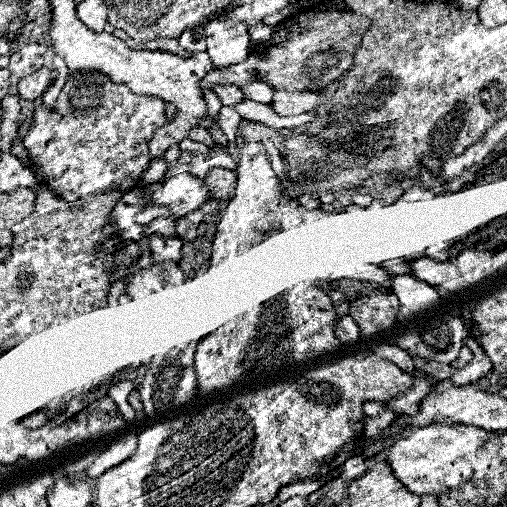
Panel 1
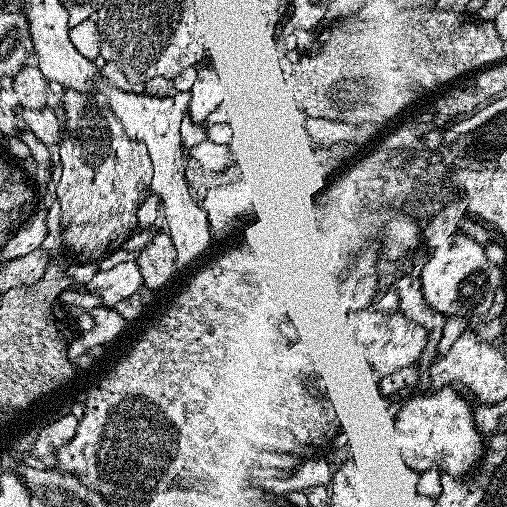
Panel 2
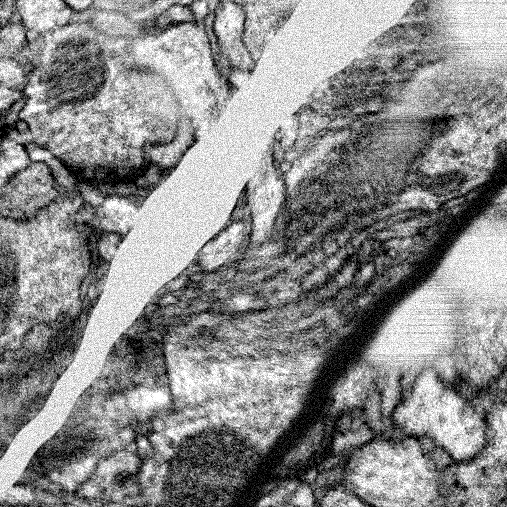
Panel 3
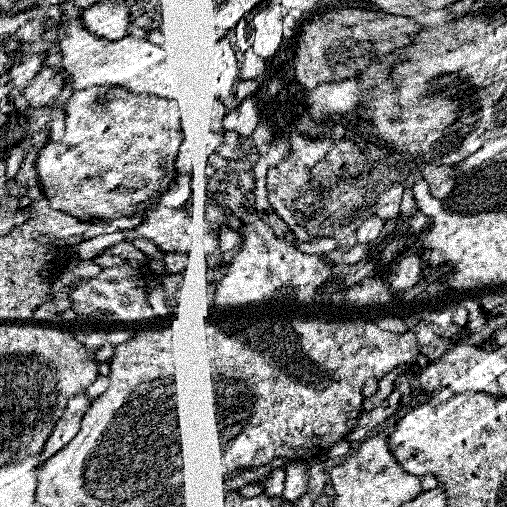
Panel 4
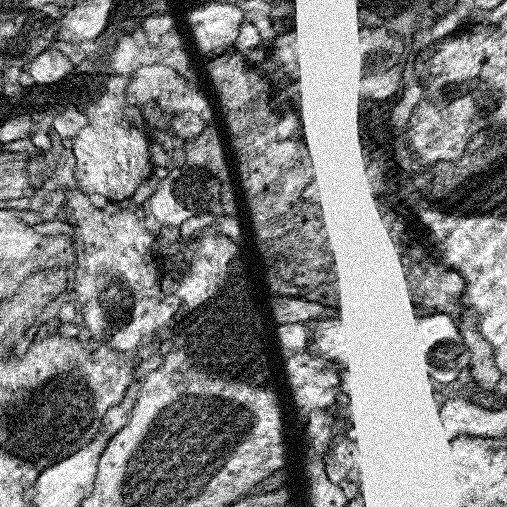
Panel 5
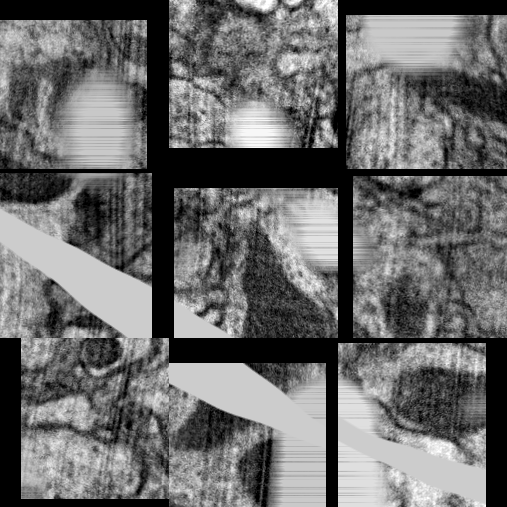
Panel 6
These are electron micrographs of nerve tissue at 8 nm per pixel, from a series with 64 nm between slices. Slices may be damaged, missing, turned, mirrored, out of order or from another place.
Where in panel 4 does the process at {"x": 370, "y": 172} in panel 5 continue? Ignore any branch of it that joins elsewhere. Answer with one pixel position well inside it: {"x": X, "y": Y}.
{"x": 388, "y": 207}

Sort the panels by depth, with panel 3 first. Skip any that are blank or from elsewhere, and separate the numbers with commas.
3, 2, 1, 4, 6, 5

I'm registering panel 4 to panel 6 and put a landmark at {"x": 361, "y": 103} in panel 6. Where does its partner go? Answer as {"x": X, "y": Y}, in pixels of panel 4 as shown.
{"x": 156, "y": 124}

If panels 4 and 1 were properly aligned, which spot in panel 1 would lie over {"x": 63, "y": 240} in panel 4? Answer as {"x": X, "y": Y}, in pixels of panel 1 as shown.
{"x": 98, "y": 217}

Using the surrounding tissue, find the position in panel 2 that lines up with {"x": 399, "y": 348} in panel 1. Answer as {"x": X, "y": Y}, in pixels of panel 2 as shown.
{"x": 434, "y": 307}

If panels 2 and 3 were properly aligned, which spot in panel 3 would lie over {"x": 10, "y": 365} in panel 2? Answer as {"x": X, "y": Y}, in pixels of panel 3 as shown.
{"x": 26, "y": 300}

